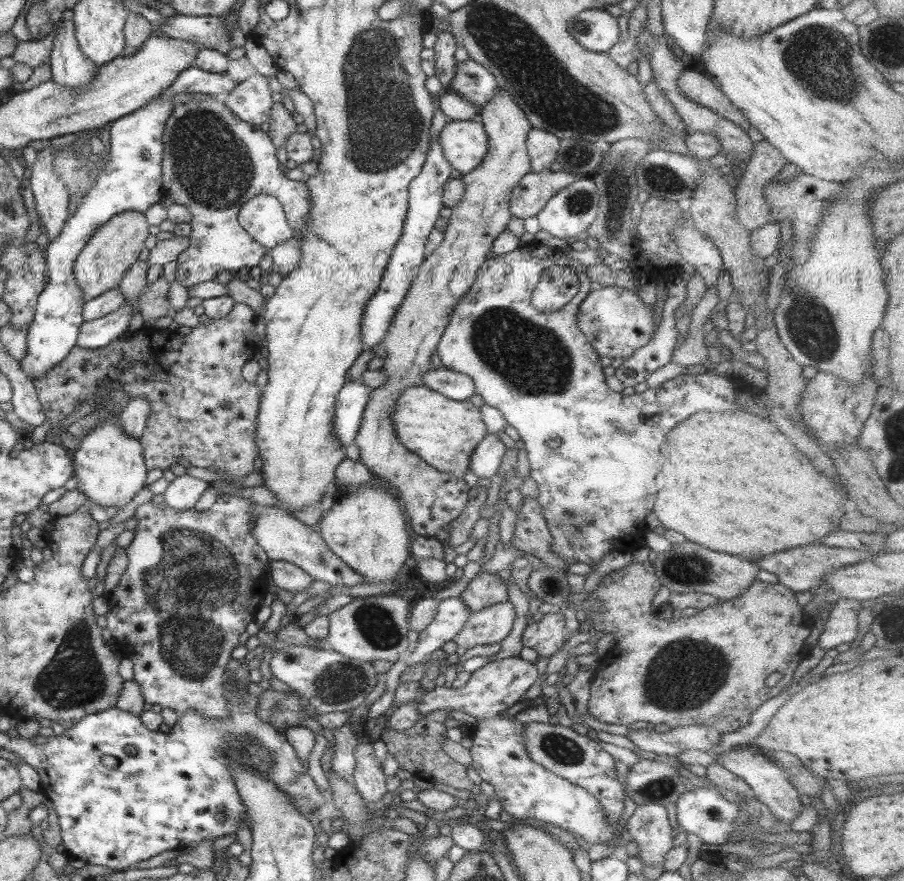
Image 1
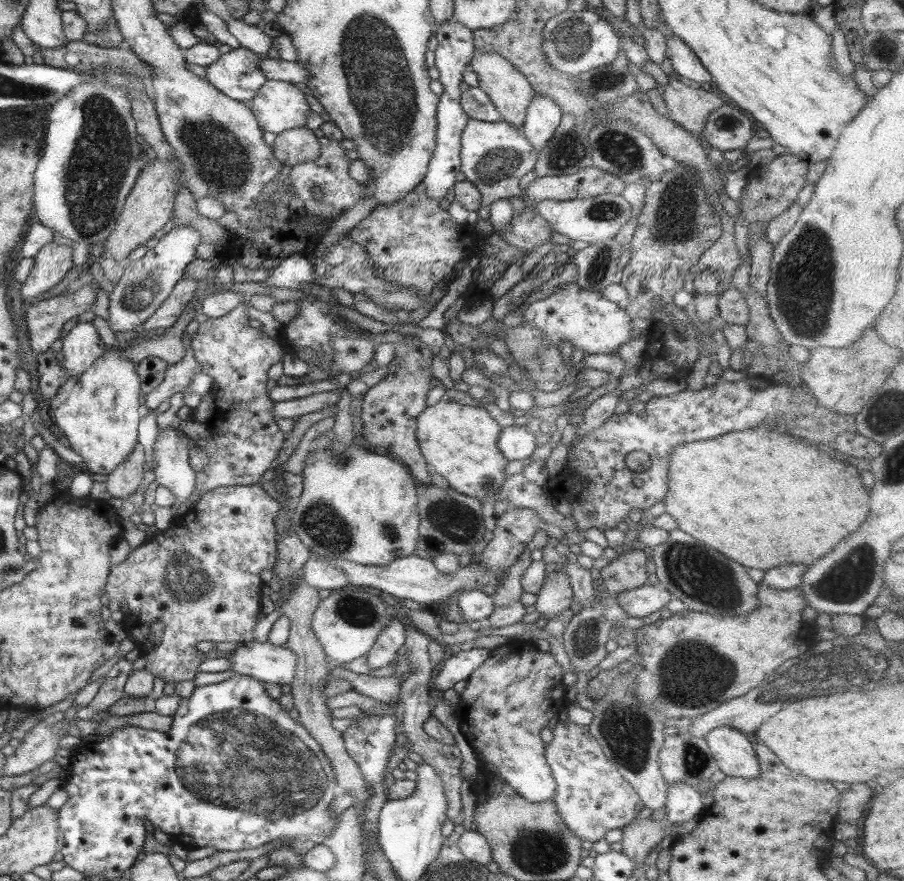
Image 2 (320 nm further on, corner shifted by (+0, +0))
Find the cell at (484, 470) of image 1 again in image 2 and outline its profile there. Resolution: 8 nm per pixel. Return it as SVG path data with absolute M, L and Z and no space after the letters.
M509 425L502 428L497 439L497 448L508 461L523 460L536 448L534 435L524 425Z

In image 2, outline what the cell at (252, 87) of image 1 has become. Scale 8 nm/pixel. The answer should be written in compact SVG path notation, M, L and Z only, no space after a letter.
M266 80L248 106L258 127L274 135L305 127L305 119L311 111L301 90L277 80Z

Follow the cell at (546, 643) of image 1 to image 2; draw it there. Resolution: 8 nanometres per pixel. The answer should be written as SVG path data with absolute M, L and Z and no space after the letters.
M553 570L544 575L544 581L536 593L534 603L535 610L540 613L541 618L549 620L561 612L561 609L569 607L572 602L572 588L563 570Z

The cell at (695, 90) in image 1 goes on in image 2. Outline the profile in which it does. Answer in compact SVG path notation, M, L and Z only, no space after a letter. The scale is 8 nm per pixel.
M673 78L663 86L661 98L667 107L666 116L671 122L697 137L700 144L703 144L702 130L707 115L726 101L722 96L713 95L701 88L693 89Z

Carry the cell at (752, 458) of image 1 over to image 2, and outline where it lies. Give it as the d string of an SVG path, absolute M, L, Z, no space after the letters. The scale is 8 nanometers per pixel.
M765 423L713 439L681 444L672 450L669 459L664 512L674 518L681 532L745 568L766 571L789 564L808 567L863 524L870 499L870 491L859 480L860 471L847 464L845 458L838 459L839 466L847 468L845 472L831 468L810 443L793 436L783 423Z

